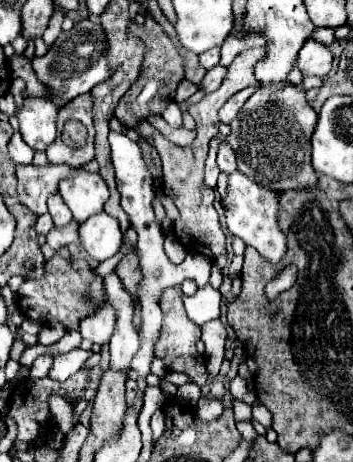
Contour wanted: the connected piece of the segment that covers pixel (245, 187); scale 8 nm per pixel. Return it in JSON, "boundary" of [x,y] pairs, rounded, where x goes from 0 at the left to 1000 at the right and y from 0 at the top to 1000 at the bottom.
{"boundary":[[[669,368],[646,385],[646,424],[629,437],[640,455],[640,485],[646,502],[680,511],[691,528],[725,537],[759,567],[788,571],[810,550],[810,511],[788,494],[788,424],[771,411],[748,411],[720,390],[697,385],[680,368]]]}

